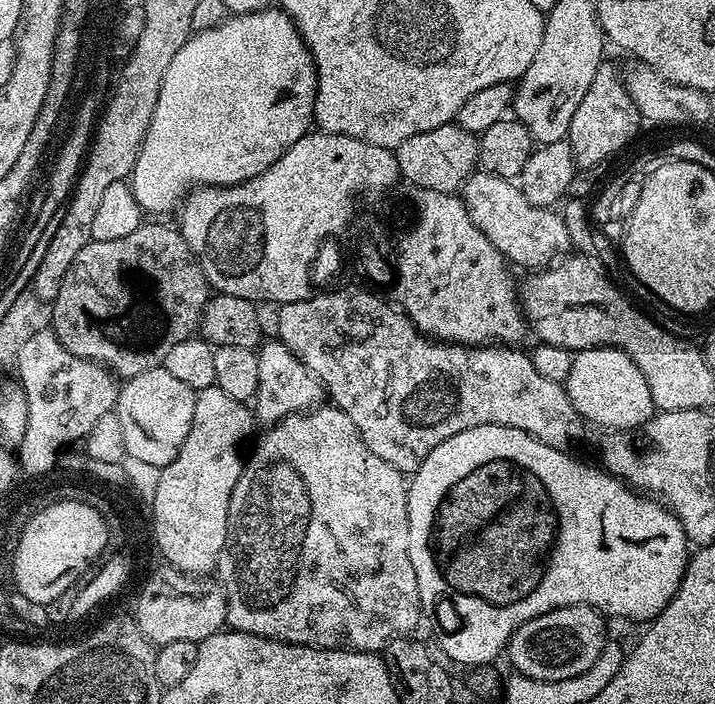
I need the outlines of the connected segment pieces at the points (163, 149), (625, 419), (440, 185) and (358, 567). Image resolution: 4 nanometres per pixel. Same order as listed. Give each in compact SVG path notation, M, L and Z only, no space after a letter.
M279 7L264 8L260 12L251 12L241 16L232 14L218 26L210 30L202 30L188 37L188 41L174 54L170 66L166 66L166 74L162 78L162 90L158 94L158 106L154 106L154 118L148 127L142 150L138 154L138 162L134 166L130 177L132 193L140 203L145 213L168 212L183 201L186 193L193 186L215 186L228 188L232 184L241 184L274 166L282 154L298 142L313 127L314 124L314 98L316 97L316 67L312 61L310 50L304 45L300 32L294 22Z
M583 348L575 353L570 374L563 385L570 402L574 404L574 410L578 410L582 418L586 418L589 424L600 430L639 430L657 411L650 386L646 386L646 378L642 378L642 370L634 366L632 359L621 348Z
M453 122L414 134L414 138L406 138L406 142L399 144L394 151L400 175L412 183L413 189L425 188L456 194L463 189L469 176L477 171L479 149L477 133L462 130L462 126Z
M317 406L306 412L298 412L294 416L287 416L285 420L280 420L267 429L268 432L256 444L256 449L252 453L247 453L244 461L244 469L234 486L234 494L230 494L230 510L228 511L228 529L226 530L226 542L220 551L220 559L217 560L214 569L215 575L220 575L218 579L219 587L226 598L226 624L231 631L245 632L251 636L261 636L267 640L282 640L285 644L305 644L307 648L346 648L350 652L375 652L379 653L384 645L391 642L396 636L415 633L416 623L422 620L420 610L420 599L418 598L418 578L414 578L414 566L410 566L410 522L408 521L408 484L405 473L398 471L390 462L382 462L374 450L362 442L354 422L346 418L346 414L341 408L335 406Z

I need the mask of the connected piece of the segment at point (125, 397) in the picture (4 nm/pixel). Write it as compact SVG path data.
M163 366L127 377L119 390L114 411L122 425L128 455L158 469L174 462L182 442L186 442L186 434L190 434L190 422L194 422L196 391L173 378Z

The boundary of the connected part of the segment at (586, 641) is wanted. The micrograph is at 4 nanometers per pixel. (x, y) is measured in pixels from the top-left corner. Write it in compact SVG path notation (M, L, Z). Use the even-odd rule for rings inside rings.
M588 604L555 608L518 626L508 639L506 657L521 676L539 680L574 678L574 674L582 674L582 670L588 669L604 649L604 623L605 617Z

